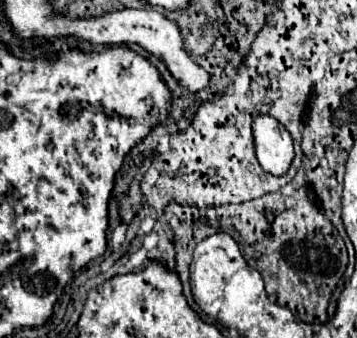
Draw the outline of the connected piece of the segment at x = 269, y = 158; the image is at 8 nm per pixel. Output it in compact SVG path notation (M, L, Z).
M261 113L253 119L253 143L261 167L271 175L287 173L293 161L293 139L283 123Z

